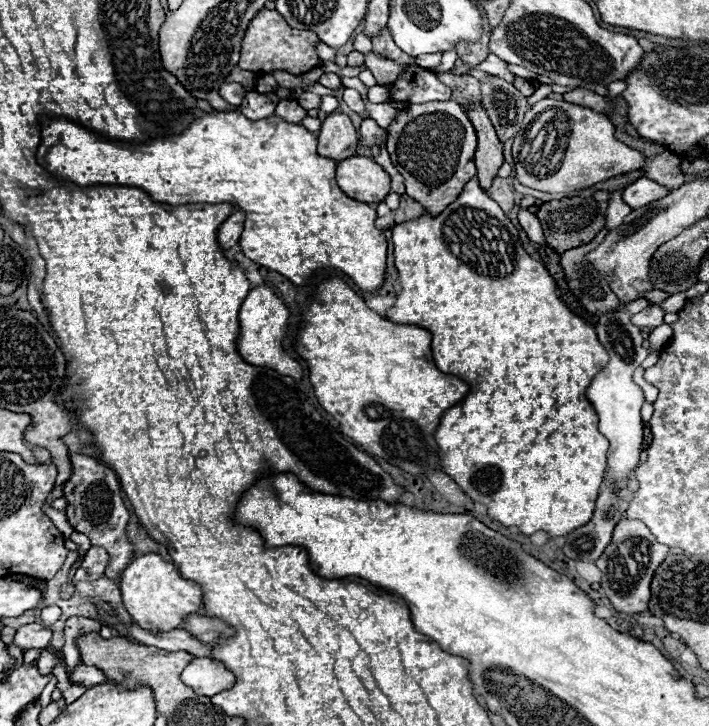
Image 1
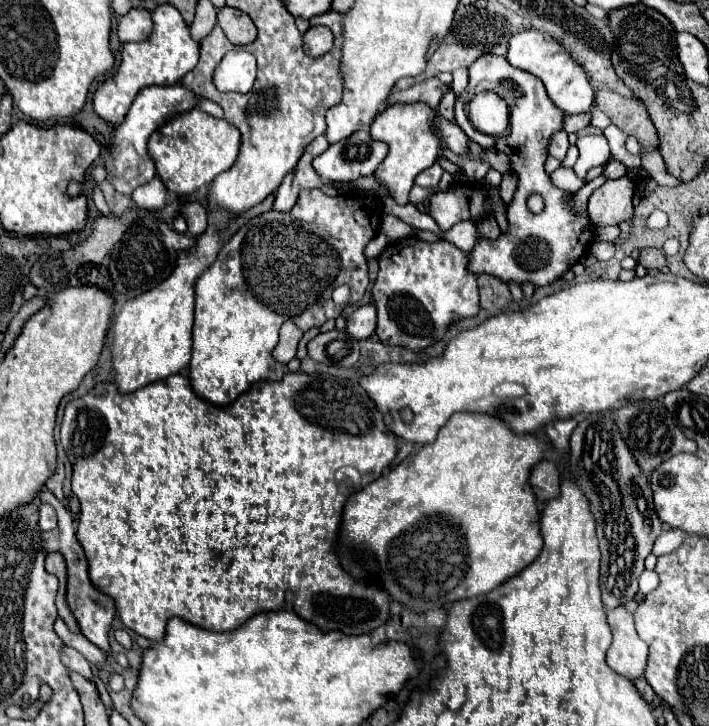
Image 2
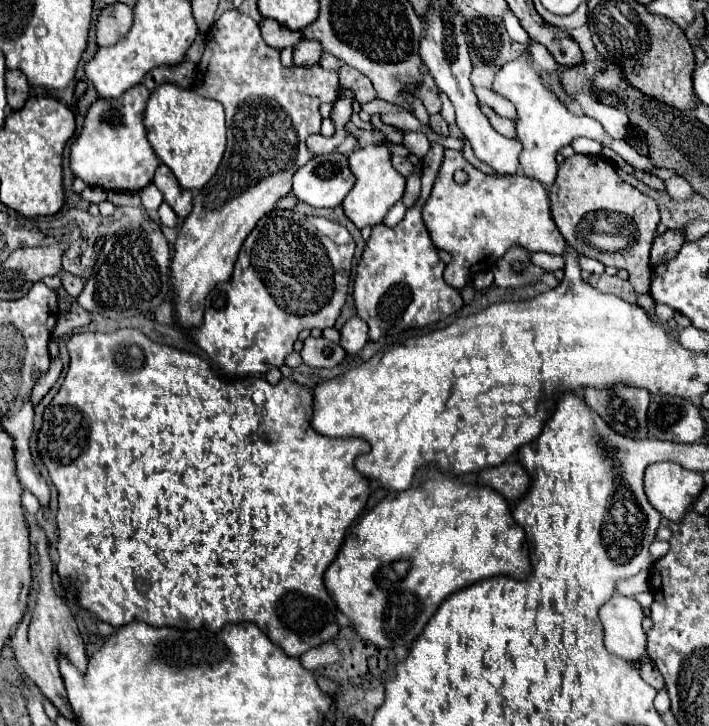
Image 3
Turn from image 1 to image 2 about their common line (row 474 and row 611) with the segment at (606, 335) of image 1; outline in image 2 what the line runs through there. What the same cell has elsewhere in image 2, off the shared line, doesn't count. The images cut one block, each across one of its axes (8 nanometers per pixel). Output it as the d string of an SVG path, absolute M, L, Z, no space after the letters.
M620 606L608 612L612 644L606 652L606 664L620 676L636 680L644 676L648 664L648 644L638 636L632 614Z

